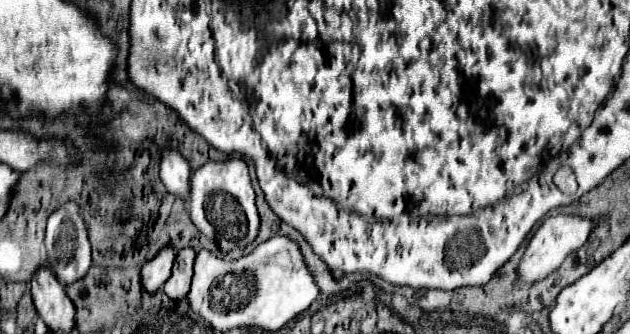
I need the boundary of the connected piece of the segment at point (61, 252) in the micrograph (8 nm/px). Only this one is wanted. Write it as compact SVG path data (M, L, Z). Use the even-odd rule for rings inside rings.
M73 200L51 212L47 220L47 236L45 236L45 248L47 248L47 260L49 268L55 272L55 276L67 286L79 278L83 278L91 266L91 244L87 236L87 228L83 222L81 206Z

